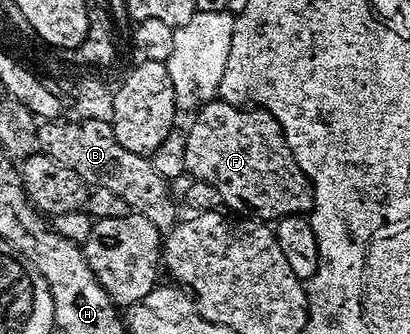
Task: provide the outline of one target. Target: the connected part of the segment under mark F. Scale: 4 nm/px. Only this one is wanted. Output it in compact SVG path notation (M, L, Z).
M215 98L207 104L201 105L191 119L192 118L192 125L190 125L189 128L186 128L186 173L191 179L205 180L206 182L210 182L210 186L215 186L215 188L218 189L218 194L222 194L224 208L227 209L229 213L235 214L240 218L251 218L261 222L275 222L281 220L283 216L302 216L311 213L312 184L308 180L308 175L298 166L298 162L294 158L294 154L286 142L282 126L276 121L274 114L270 114L264 108L231 104L225 100Z

